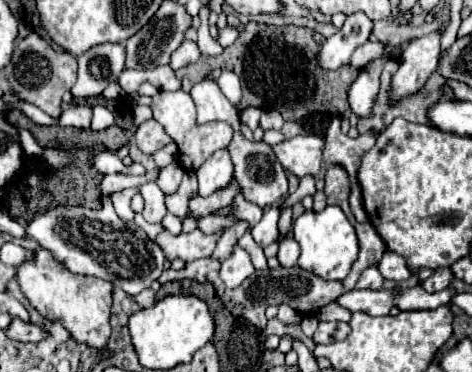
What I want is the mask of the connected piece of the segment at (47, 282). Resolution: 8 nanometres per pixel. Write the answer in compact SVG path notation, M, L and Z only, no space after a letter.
M40 250L32 262L18 268L18 282L30 304L50 322L60 322L78 344L102 350L110 338L110 306L112 284L94 276L72 274L62 262L54 260L50 252Z

